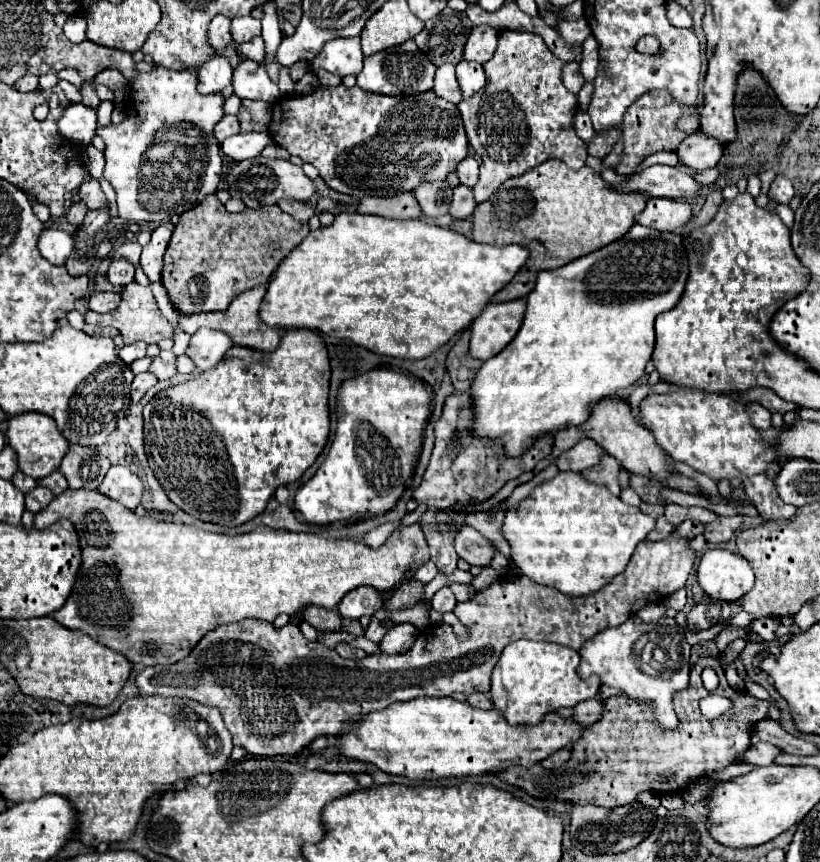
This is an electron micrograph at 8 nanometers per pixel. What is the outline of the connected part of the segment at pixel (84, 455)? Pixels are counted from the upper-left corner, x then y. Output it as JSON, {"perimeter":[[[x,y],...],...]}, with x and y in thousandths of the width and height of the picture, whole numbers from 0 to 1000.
{"perimeter":[[[88,515],[73,538],[73,548],[83,557],[83,566],[110,566],[117,568],[127,557],[134,536],[129,529],[120,527],[115,517]]]}

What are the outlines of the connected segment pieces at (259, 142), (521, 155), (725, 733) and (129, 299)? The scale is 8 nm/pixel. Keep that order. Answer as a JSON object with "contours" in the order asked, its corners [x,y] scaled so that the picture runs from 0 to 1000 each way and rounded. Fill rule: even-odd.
{"contours":[[[[293,153],[293,155],[278,158],[278,160],[268,167],[268,172],[271,172],[271,176],[273,176],[278,183],[293,188],[293,186],[300,186],[300,183],[315,181],[315,179],[320,176],[320,172],[322,172],[324,167],[329,167],[329,165],[332,165],[332,160],[329,160],[327,153],[310,153],[310,155],[298,155],[298,153]]],[[[610,37],[607,56],[602,65],[590,74],[590,84],[595,93],[593,100],[583,104],[573,116],[563,116],[559,121],[571,155],[571,165],[578,174],[578,183],[585,188],[585,209],[578,216],[578,230],[583,234],[598,232],[598,227],[610,218],[612,211],[637,204],[637,200],[644,200],[671,183],[680,183],[690,188],[690,193],[695,193],[698,197],[705,197],[715,190],[717,183],[715,165],[702,158],[698,146],[705,114],[702,109],[693,107],[685,100],[685,93],[680,88],[683,77],[685,70],[680,70],[676,60],[671,60],[671,56],[663,51],[663,46],[656,39]]],[[[856,761],[841,777],[839,798],[834,798],[832,803],[827,803],[827,807],[822,807],[822,824],[827,826],[829,840],[824,847],[812,849],[793,835],[793,826],[788,826],[788,821],[783,821],[776,812],[768,812],[766,807],[746,807],[746,810],[737,812],[734,833],[729,838],[724,838],[722,842],[712,845],[710,854],[698,863],[698,877],[690,886],[685,886],[678,893],[666,893],[659,886],[651,886],[649,891],[622,889],[615,896],[610,896],[610,903],[627,910],[627,912],[639,914],[646,923],[654,923],[654,926],[695,928],[700,933],[724,930],[724,933],[737,935],[737,937],[751,937],[751,935],[771,933],[771,930],[776,930],[778,921],[783,921],[783,919],[800,919],[800,921],[832,919],[832,914],[837,914],[841,907],[846,907],[851,903],[859,903],[863,896],[883,893],[885,889],[902,884],[905,875],[912,870],[912,858],[917,852],[915,847],[927,835],[932,835],[937,831],[939,814],[924,812],[910,800],[895,800],[883,787],[883,777],[880,777],[878,766],[873,761]],[[861,773],[868,773],[878,784],[878,796],[871,800],[871,805],[880,805],[895,814],[895,821],[888,828],[878,831],[876,835],[861,835],[854,828],[854,812],[863,805],[863,800],[859,800],[856,789],[854,789],[854,782]]],[[[159,327],[149,334],[149,350],[141,360],[132,362],[132,364],[120,364],[107,360],[105,362],[105,374],[107,376],[117,376],[117,378],[137,378],[141,383],[146,383],[151,399],[163,399],[168,394],[176,394],[178,399],[190,399],[198,392],[210,392],[212,390],[212,381],[210,376],[198,367],[193,350],[188,346],[188,341],[183,339],[183,334],[171,332],[168,327]]]]}

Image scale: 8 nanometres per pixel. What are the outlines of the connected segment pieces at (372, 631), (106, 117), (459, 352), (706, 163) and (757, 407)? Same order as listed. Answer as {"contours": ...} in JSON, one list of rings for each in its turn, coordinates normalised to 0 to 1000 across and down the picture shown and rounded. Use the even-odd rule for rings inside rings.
{"contours":[[[[454,717],[454,719],[451,719],[451,726],[446,729],[446,735],[444,735],[444,738],[446,738],[451,745],[461,747],[468,735],[471,735],[471,729],[466,726],[466,722],[459,719],[459,717]]],[[[124,116],[122,123],[120,123],[120,144],[127,146],[134,142],[134,132],[139,128],[139,121],[134,116]]],[[[566,383],[561,394],[551,401],[551,406],[546,408],[546,415],[544,415],[544,429],[551,439],[556,455],[568,455],[573,448],[573,441],[588,425],[585,418],[576,415],[571,411],[571,392],[573,392],[573,385]]],[[[854,151],[837,158],[824,174],[827,183],[849,197],[871,195],[876,190],[876,186],[880,183],[880,176],[883,176],[880,165]]],[[[910,469],[910,476],[915,478],[917,492],[924,499],[937,499],[941,497],[941,478],[937,473],[932,473],[929,469]]]]}

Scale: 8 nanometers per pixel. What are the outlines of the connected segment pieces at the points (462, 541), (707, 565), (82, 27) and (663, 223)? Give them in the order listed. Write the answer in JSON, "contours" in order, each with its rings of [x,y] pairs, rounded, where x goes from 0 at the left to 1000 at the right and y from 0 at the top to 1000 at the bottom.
{"contours":[[[[568,610],[559,617],[554,633],[556,633],[556,640],[561,647],[566,647],[573,654],[583,654],[583,657],[598,657],[598,650],[605,640],[602,629],[590,624],[576,610]]],[[[861,638],[851,657],[851,677],[866,694],[895,698],[920,680],[920,664],[902,643]]],[[[83,21],[78,28],[78,39],[83,42],[83,46],[88,49],[100,49],[105,44],[105,26],[102,21]]],[[[793,230],[785,246],[776,253],[778,260],[798,267],[829,267],[844,253],[844,239],[839,234],[820,230]]]]}

